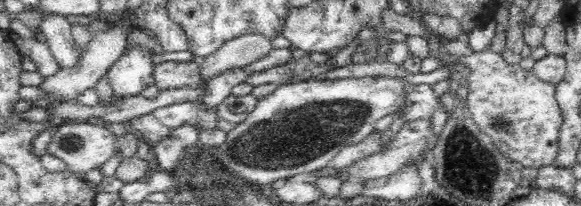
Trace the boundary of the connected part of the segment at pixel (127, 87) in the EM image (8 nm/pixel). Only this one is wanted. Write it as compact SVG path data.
M133 42L126 53L109 68L108 82L122 98L139 95L143 89L155 84L153 53Z

